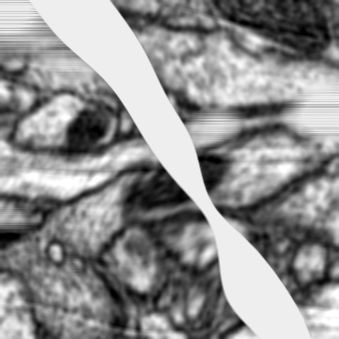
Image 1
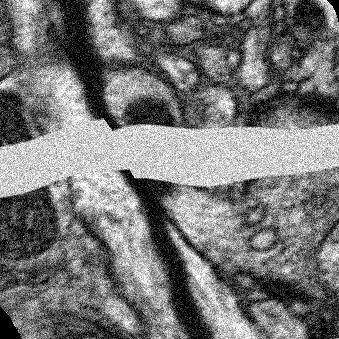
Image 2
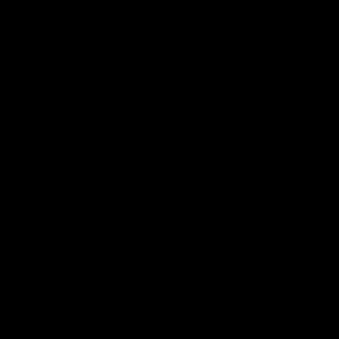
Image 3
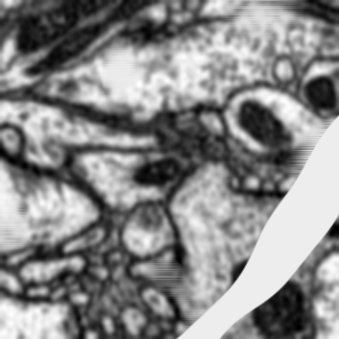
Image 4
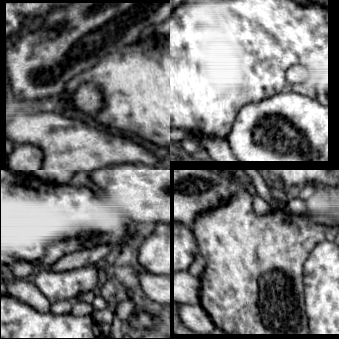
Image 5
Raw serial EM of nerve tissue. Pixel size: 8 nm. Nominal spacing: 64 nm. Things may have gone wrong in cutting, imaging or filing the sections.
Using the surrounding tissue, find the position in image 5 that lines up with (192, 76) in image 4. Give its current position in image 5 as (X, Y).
(188, 76)

